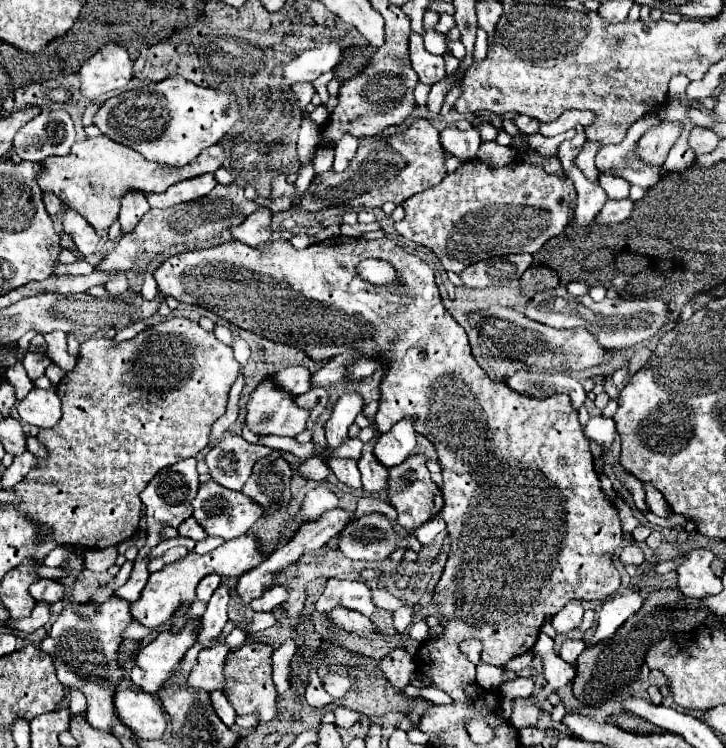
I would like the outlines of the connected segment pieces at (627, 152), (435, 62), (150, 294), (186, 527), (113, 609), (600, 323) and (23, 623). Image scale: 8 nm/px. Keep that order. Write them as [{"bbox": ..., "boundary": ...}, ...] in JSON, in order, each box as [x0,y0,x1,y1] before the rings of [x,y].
[{"bbox":[596,114,666,189],"boundary":[[[654,114],[644,116],[628,128],[626,138],[620,144],[604,146],[596,154],[598,172],[622,177],[631,185],[642,186],[646,189],[656,184],[666,174],[666,168],[664,166],[648,166],[644,160],[640,160],[636,156],[636,146],[638,146],[638,140],[644,136],[644,132],[650,126],[656,126],[658,122],[660,122],[660,118]]]},{"bbox":[410,32,446,84],"boundary":[[[418,32],[410,34],[410,60],[412,60],[412,68],[416,70],[420,82],[434,84],[446,76],[444,58],[426,52],[422,36]]]},{"bbox":[142,274,158,300],"boundary":[[[144,274],[144,282],[142,282],[142,296],[146,298],[146,300],[152,300],[156,294],[158,294],[158,288],[156,288],[158,284],[156,284],[156,280],[154,280],[154,276],[152,274]]]},{"bbox":[178,516,208,540],"boundary":[[[192,516],[180,524],[178,532],[180,532],[180,536],[188,536],[188,538],[192,538],[192,540],[204,540],[204,538],[208,536],[208,534],[202,530],[202,526],[200,526]]]},{"bbox":[40,598,130,732],"boundary":[[[108,598],[104,604],[80,604],[80,606],[66,606],[58,620],[54,622],[48,636],[42,640],[40,650],[52,656],[56,666],[58,680],[66,688],[78,688],[88,698],[86,720],[94,730],[102,732],[116,732],[122,728],[118,724],[118,716],[114,716],[112,698],[116,686],[120,684],[124,672],[118,666],[118,646],[122,642],[122,630],[130,624],[130,604],[126,600]]]},{"bbox":[524,286,676,350],"boundary":[[[556,286],[552,290],[544,290],[536,294],[524,308],[524,314],[536,322],[542,322],[552,328],[576,328],[582,326],[596,336],[598,344],[604,350],[626,350],[636,344],[642,344],[658,334],[664,334],[668,328],[674,328],[676,320],[670,318],[668,300],[664,298],[604,298],[602,302],[594,302],[590,296],[570,296],[564,286]]]},{"bbox":[8,602,52,632],"boundary":[[[38,602],[36,606],[34,606],[34,610],[32,610],[32,614],[30,614],[30,618],[28,620],[8,620],[8,626],[10,628],[18,628],[18,630],[22,630],[22,632],[34,632],[34,630],[38,630],[40,626],[44,626],[46,622],[48,622],[48,618],[50,618],[50,612],[52,612],[52,604],[48,604],[48,602]]]}]

